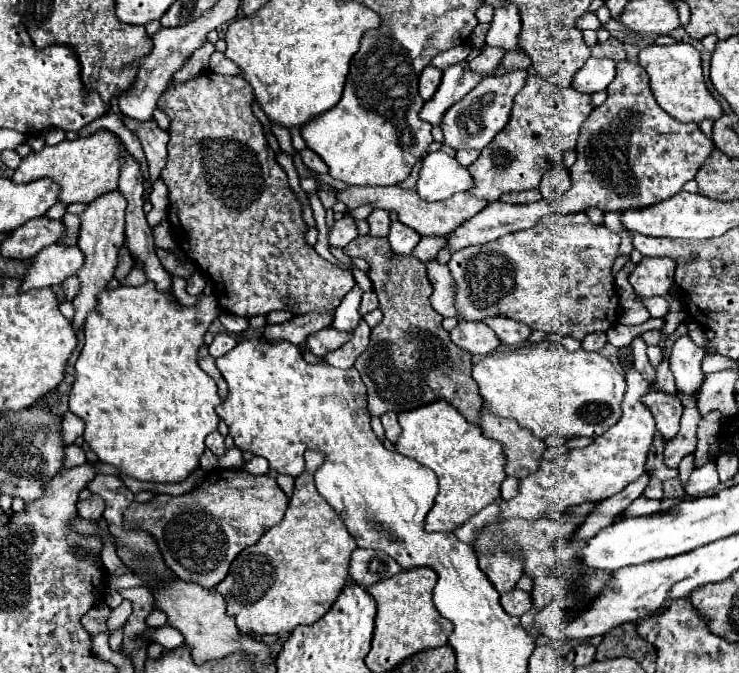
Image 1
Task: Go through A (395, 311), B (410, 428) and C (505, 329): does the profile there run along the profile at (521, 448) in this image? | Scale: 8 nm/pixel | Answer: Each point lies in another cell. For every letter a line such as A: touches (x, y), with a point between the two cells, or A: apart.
A: touches (478, 415)
B: touches (498, 443)
C: apart

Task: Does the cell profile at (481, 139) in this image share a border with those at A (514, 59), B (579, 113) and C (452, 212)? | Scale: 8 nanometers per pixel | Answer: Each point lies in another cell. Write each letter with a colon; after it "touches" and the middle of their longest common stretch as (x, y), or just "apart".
A: touches (510, 71)
B: touches (510, 113)
C: apart

